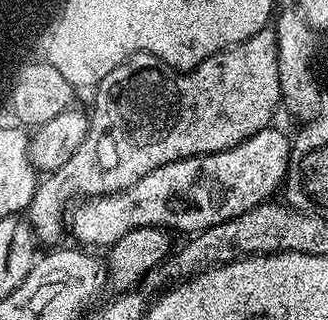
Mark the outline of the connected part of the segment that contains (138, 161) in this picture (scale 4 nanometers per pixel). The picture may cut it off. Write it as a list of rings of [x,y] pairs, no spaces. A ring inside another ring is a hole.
[[[265,28],[247,41],[209,55],[200,65],[186,71],[174,69],[148,53],[134,53],[113,67],[113,71],[109,71],[109,75],[94,86],[93,93],[95,102],[89,108],[87,134],[81,147],[77,147],[77,151],[65,159],[62,167],[46,174],[36,184],[31,206],[25,210],[34,240],[39,243],[44,241],[47,247],[55,247],[62,242],[59,240],[63,237],[63,231],[65,235],[65,214],[76,199],[121,192],[163,164],[183,157],[221,152],[270,126],[275,108],[279,109],[281,105],[278,43],[274,32]]]

